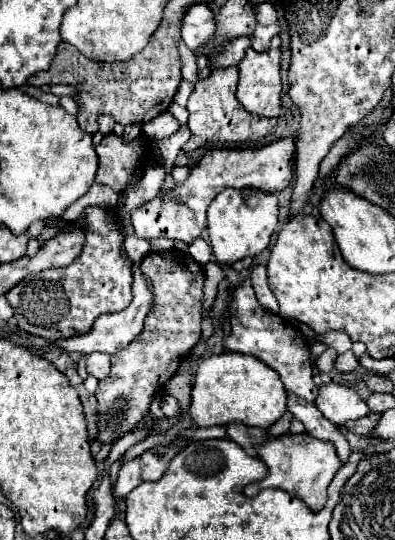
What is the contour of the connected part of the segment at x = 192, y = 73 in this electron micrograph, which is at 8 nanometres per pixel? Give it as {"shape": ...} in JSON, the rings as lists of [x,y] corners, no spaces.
{"shape":[[[183,40],[177,44],[179,48],[179,56],[181,56],[181,76],[183,80],[189,80],[189,82],[197,82],[197,66],[195,66],[195,54],[183,44]]]}

